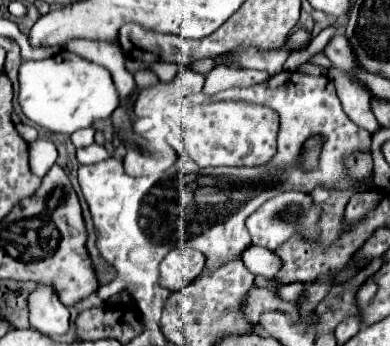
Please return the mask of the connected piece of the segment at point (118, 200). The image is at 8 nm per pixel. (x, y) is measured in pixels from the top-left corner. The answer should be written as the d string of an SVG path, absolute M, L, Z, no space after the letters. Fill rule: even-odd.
M280 72L280 74L272 76L272 78L268 78L264 84L256 84L256 86L252 86L252 88L232 88L232 90L224 90L224 92L218 92L214 98L230 98L230 100L254 102L254 104L260 104L260 106L268 106L268 108L272 108L272 110L280 116L278 152L274 154L274 158L272 158L266 166L260 166L260 168L200 168L198 164L194 164L194 162L190 160L188 152L182 152L182 154L178 156L176 166L174 166L174 168L170 168L168 172L160 174L160 176L132 178L132 176L128 176L128 174L124 172L124 168L122 168L122 160L116 160L116 158L108 158L108 160L102 160L102 162L90 164L90 166L80 166L80 170L78 170L78 182L80 182L82 194L84 194L84 198L86 198L86 204L88 204L88 208L90 208L92 220L94 220L94 228L96 228L96 248L98 248L100 256L102 256L102 258L104 258L104 260L106 260L106 262L108 262L108 264L116 270L116 278L114 278L112 282L108 282L106 286L100 286L100 288L98 288L98 296L100 296L102 300L108 300L112 294L118 294L118 292L126 290L128 286L158 284L158 278L160 278L160 270L158 270L158 266L160 266L162 258L170 252L170 248L174 248L174 246L194 248L194 250L200 250L200 252L206 256L206 266L204 266L204 272L200 272L200 274L214 272L216 268L220 268L220 264L228 264L228 260L240 260L242 252L244 252L248 246L252 246L252 240L250 240L250 234L248 234L248 230L246 230L246 226L244 226L244 220L246 220L246 218L248 218L254 210L258 210L258 206L262 206L268 198L272 198L274 194L278 194L278 192L282 192L282 190L302 190L302 192L312 192L316 186L326 186L326 188L334 188L336 186L336 188L340 190L347 189L351 184L351 180L348 176L348 168L346 168L344 160L346 160L348 156L354 156L356 152L370 152L370 132L366 132L364 128L360 128L360 126L352 124L352 120L344 114L342 104L340 104L338 96L336 96L336 88L334 88L332 80L330 80L330 78L326 78L326 76L318 76L318 78L314 78L314 76L302 76L302 74L298 74L298 72ZM316 132L318 132L318 134L324 134L324 138L326 138L326 146L324 146L324 150L322 150L322 166L320 166L316 172L310 172L310 174L308 174L308 172L298 170L298 150L302 148L302 142L304 142L310 134L316 134ZM134 228L136 228L136 258L132 258L132 230L134 230Z

